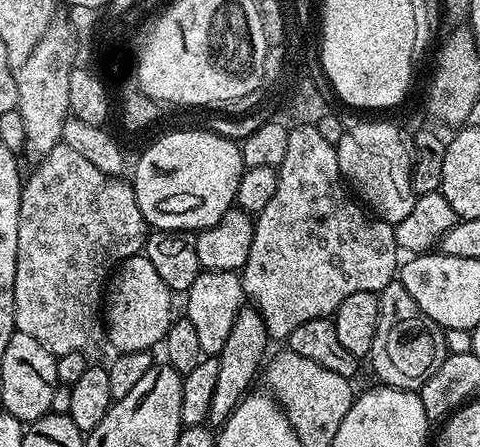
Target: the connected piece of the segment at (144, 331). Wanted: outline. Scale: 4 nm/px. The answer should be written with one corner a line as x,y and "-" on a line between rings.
136,255
125,259
112,272
105,286
105,341
115,348
116,354
132,353
133,351
151,351
162,342
163,336
167,334
167,329
171,326
173,312
171,313
171,300
173,294
167,288
165,279
157,275
153,268
153,263
145,255

